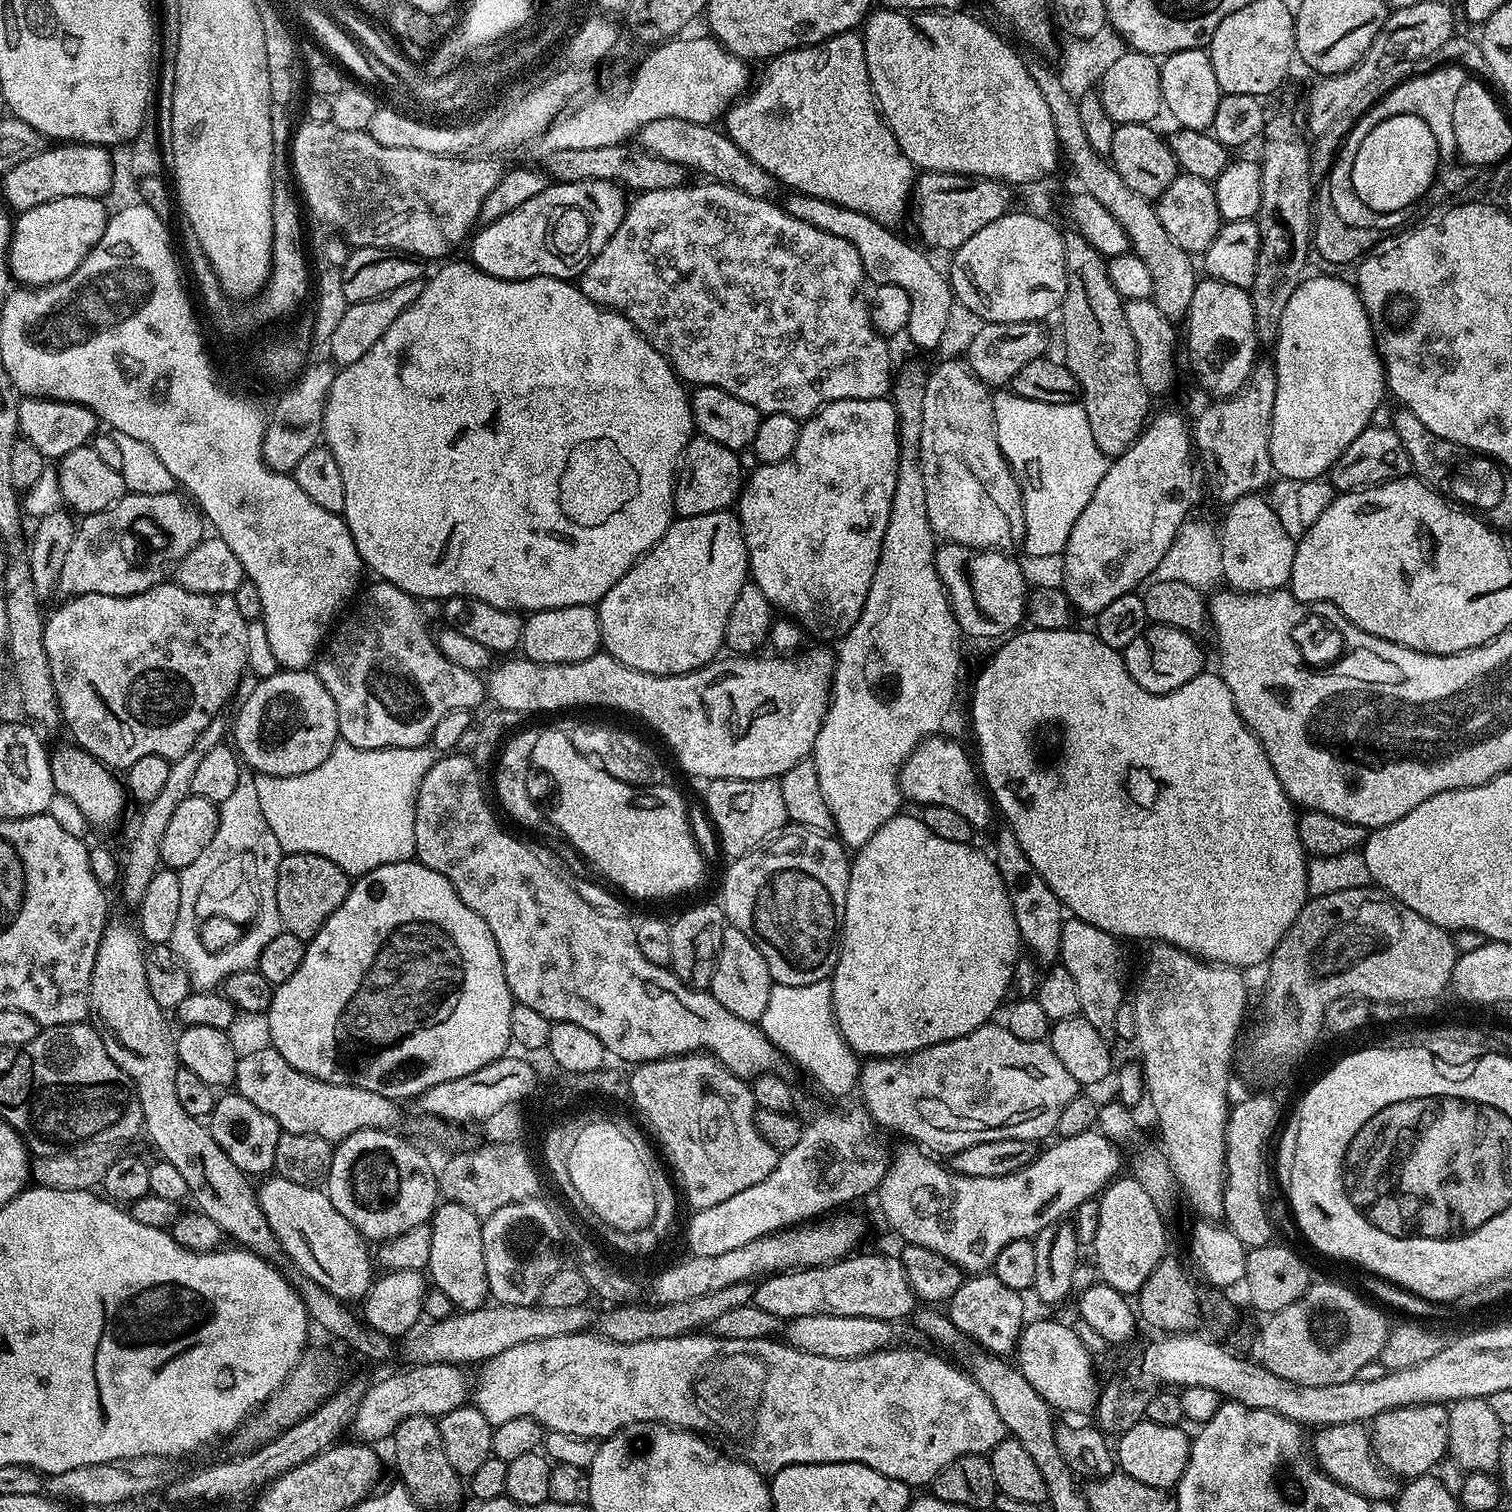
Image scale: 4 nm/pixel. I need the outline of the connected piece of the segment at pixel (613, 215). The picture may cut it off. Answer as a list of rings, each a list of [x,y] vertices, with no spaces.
[[[608,180],[549,183],[542,194],[534,194],[530,202],[522,202],[518,210],[483,225],[481,232],[471,237],[471,263],[486,275],[503,280],[549,276],[575,281],[618,230],[626,211],[624,196],[625,189]]]

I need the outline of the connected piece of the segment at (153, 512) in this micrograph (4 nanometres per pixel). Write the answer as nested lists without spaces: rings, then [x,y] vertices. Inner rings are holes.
[[[179,491],[166,494],[134,494],[128,492],[121,500],[114,502],[98,514],[90,514],[79,521],[74,542],[70,542],[70,551],[66,554],[66,563],[62,565],[59,591],[65,597],[81,596],[87,592],[110,594],[111,596],[133,596],[165,583],[164,571],[175,569],[194,546],[205,539],[206,524],[201,513],[195,507],[184,505],[185,497]]]

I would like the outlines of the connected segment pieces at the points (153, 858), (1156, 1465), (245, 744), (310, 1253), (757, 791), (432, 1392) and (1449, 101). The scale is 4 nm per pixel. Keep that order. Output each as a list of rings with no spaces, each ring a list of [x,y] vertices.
[[[223,715],[214,717],[210,726],[206,726],[206,730],[202,730],[202,734],[198,734],[198,742],[194,742],[190,751],[182,754],[182,758],[171,761],[170,774],[166,777],[166,783],[159,792],[158,798],[154,798],[154,802],[143,805],[141,812],[144,813],[140,816],[140,825],[137,826],[136,833],[133,834],[132,841],[128,844],[128,858],[125,866],[124,863],[122,866],[122,884],[124,880],[124,900],[126,903],[139,906],[146,894],[146,886],[150,886],[152,877],[161,867],[160,839],[162,833],[165,832],[166,825],[170,823],[170,817],[174,814],[174,809],[178,807],[178,802],[185,800],[191,793],[190,782],[194,778],[194,769],[198,767],[198,762],[202,762],[202,754],[206,754],[206,750],[218,746],[225,739],[224,719]]]
[[[1146,1419],[1130,1426],[1130,1430],[1122,1433],[1114,1444],[1114,1459],[1119,1471],[1138,1482],[1146,1482],[1146,1486],[1175,1489],[1186,1470],[1186,1462],[1192,1449],[1189,1433],[1184,1433],[1182,1429],[1180,1426],[1158,1426]]]
[[[276,670],[273,676],[260,680],[252,688],[252,693],[244,700],[240,713],[236,716],[236,729],[231,729],[234,747],[243,763],[253,773],[262,776],[297,776],[306,774],[306,770],[314,770],[330,758],[334,746],[340,740],[338,730],[338,710],[334,706],[334,698],[330,698],[330,690],[322,686],[322,682],[312,670]]]
[[[272,1174],[261,1179],[255,1191],[270,1230],[274,1230],[285,1257],[292,1259],[299,1271],[345,1302],[359,1301],[366,1295],[374,1279],[370,1250],[360,1231],[338,1214],[323,1187],[298,1185]]]
[[[779,779],[713,780],[705,788],[708,789],[704,792],[702,804],[716,835],[720,838],[720,846],[725,857],[728,855],[728,858],[735,858],[757,851],[789,823],[786,802],[782,802]]]
[[[416,1364],[409,1372],[388,1376],[377,1384],[369,1383],[365,1396],[352,1415],[350,1432],[360,1442],[387,1441],[396,1427],[408,1417],[431,1416],[439,1418],[450,1410],[465,1407],[470,1396],[470,1376],[459,1364]]]
[[[1436,67],[1432,72],[1414,75],[1399,81],[1398,84],[1388,90],[1384,96],[1381,96],[1376,103],[1362,113],[1353,128],[1346,134],[1332,168],[1329,169],[1326,175],[1326,182],[1328,182],[1326,199],[1332,204],[1338,214],[1338,218],[1344,216],[1344,196],[1352,196],[1352,191],[1354,191],[1354,178],[1352,177],[1354,154],[1358,150],[1362,138],[1366,138],[1366,134],[1370,134],[1370,130],[1374,130],[1374,126],[1378,122],[1382,122],[1386,118],[1401,116],[1402,114],[1414,114],[1418,118],[1422,118],[1422,122],[1426,122],[1426,126],[1430,126],[1430,134],[1434,134],[1434,142],[1438,142],[1441,161],[1448,162],[1448,159],[1453,159],[1456,156],[1454,98],[1458,98],[1458,90],[1462,90],[1465,79],[1466,72],[1461,67]]]

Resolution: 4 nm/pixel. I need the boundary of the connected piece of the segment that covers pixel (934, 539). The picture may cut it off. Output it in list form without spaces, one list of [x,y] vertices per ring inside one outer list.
[[[908,364],[895,373],[890,389],[890,399],[896,405],[900,423],[898,482],[890,508],[890,522],[882,538],[874,582],[870,582],[870,594],[866,594],[862,614],[839,641],[840,649],[835,649],[837,662],[832,674],[828,713],[822,722],[822,730],[818,730],[810,757],[818,770],[818,786],[822,786],[826,806],[830,806],[835,835],[841,844],[852,850],[866,846],[866,842],[901,811],[902,766],[923,740],[943,729],[940,727],[956,700],[956,687],[960,684],[962,633],[936,569],[938,537],[930,526],[930,514],[926,514],[926,482],[920,469],[925,379],[925,369]]]

